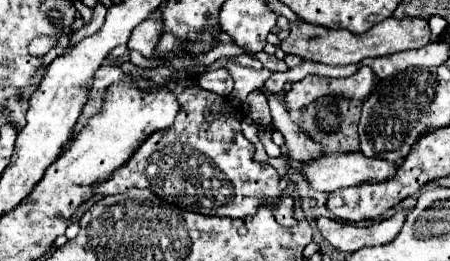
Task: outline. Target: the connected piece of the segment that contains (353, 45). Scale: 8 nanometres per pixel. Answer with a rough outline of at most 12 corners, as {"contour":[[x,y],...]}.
{"contour":[[424,18],[368,32],[292,22],[286,54],[330,66],[430,44]]}

